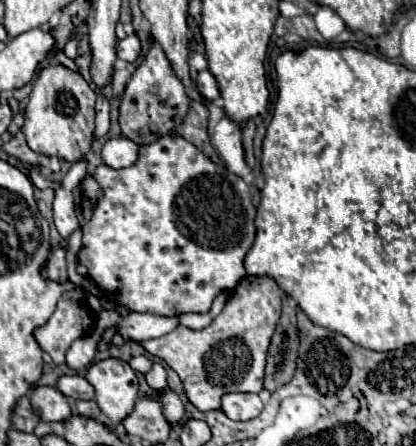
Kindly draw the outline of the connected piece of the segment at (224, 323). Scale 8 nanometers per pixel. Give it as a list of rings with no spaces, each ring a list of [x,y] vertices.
[[[245,276],[235,294],[227,300],[223,312],[203,330],[177,326],[173,332],[141,342],[141,346],[159,356],[183,380],[187,398],[201,410],[219,410],[219,400],[229,392],[261,392],[267,350],[281,314],[279,286],[269,276]]]

